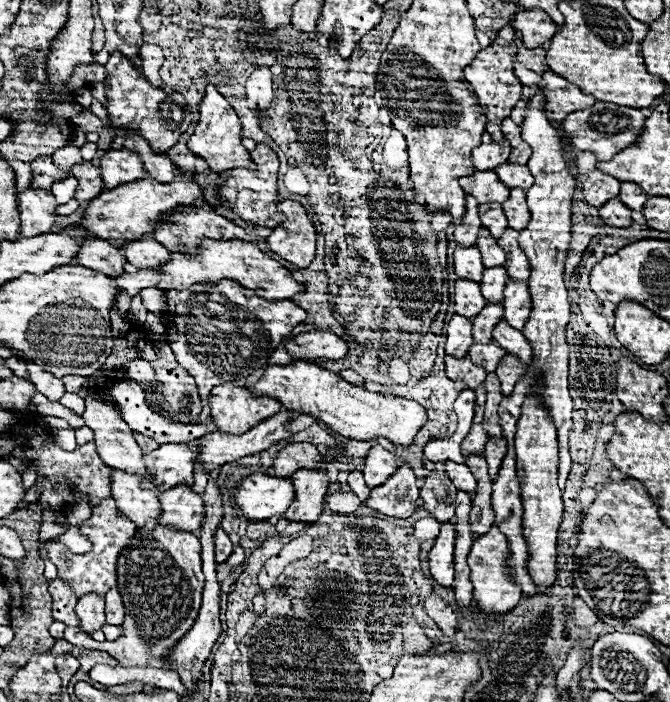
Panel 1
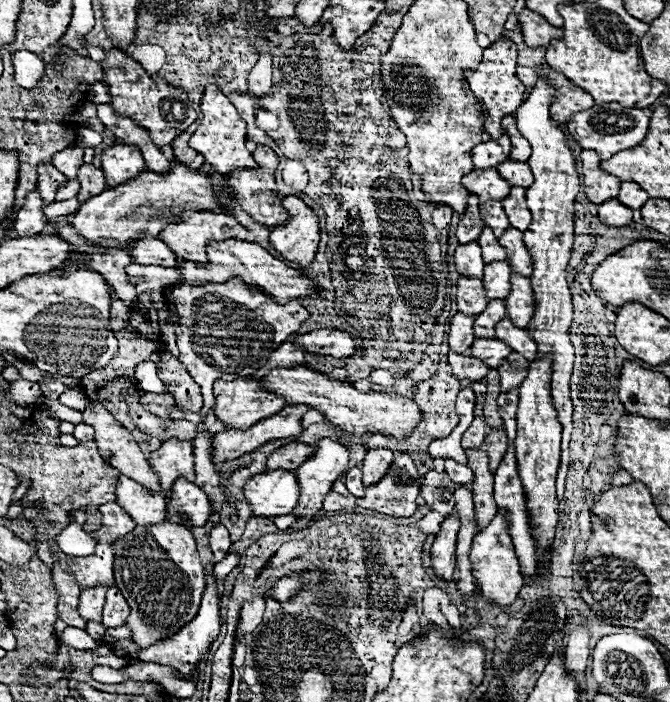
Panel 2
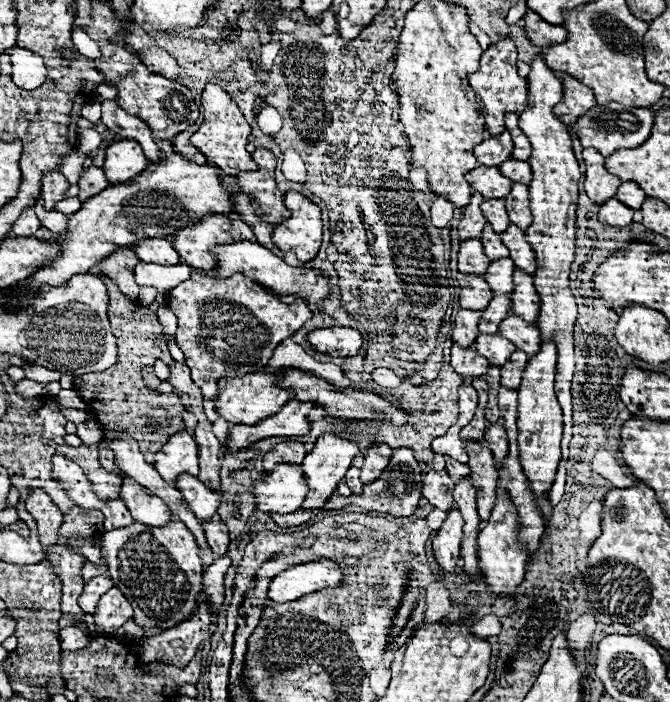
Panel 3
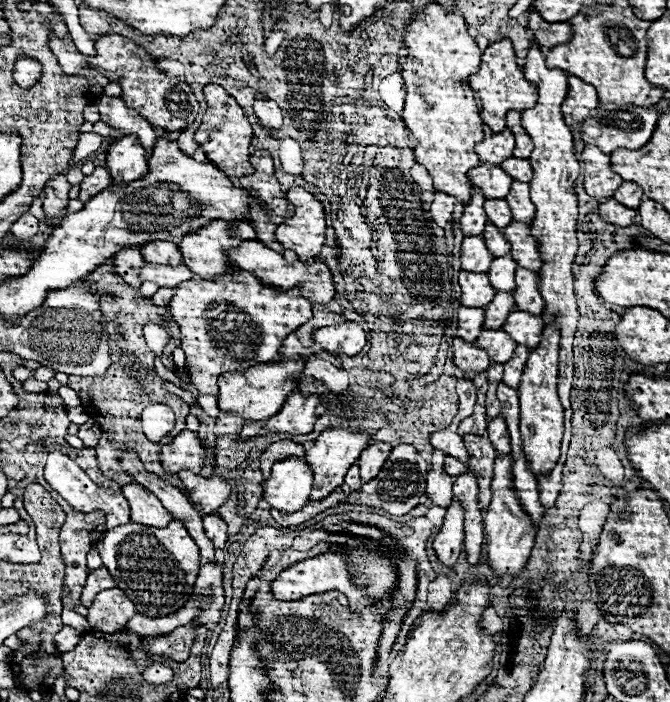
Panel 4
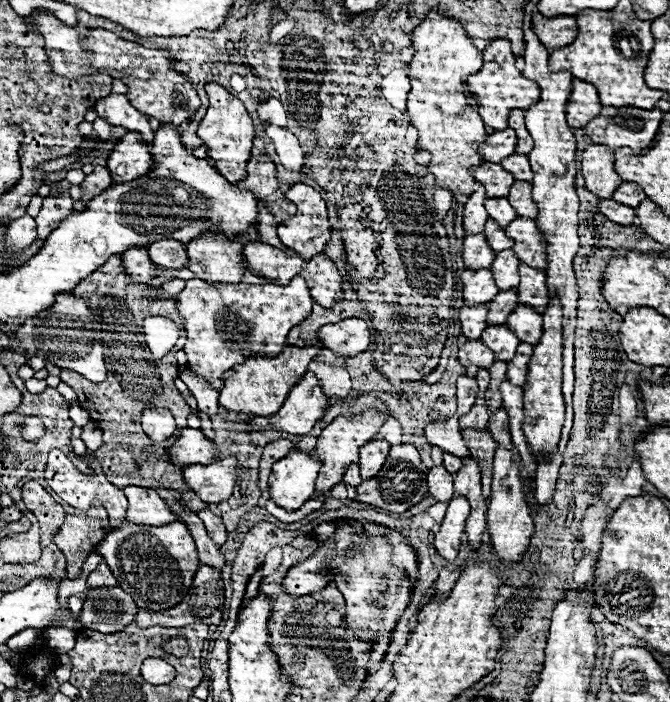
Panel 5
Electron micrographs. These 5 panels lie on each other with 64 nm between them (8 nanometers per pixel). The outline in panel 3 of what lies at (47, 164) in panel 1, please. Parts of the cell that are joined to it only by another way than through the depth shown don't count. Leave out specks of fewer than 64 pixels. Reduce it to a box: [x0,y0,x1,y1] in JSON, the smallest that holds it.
[40,170,68,210]

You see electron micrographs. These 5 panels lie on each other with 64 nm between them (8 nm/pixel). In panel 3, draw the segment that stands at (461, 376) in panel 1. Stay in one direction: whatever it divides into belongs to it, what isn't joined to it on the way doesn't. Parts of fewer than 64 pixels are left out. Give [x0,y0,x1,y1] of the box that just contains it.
[450,344,490,378]

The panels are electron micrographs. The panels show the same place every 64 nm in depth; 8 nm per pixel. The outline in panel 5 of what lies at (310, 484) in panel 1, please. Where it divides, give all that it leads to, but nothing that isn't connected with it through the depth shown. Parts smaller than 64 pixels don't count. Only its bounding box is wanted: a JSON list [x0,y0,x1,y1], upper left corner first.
[312,410,384,494]

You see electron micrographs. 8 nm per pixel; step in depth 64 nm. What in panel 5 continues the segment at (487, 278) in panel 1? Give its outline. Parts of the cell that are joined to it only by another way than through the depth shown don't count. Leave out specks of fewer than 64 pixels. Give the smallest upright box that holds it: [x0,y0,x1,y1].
[492,248,520,290]

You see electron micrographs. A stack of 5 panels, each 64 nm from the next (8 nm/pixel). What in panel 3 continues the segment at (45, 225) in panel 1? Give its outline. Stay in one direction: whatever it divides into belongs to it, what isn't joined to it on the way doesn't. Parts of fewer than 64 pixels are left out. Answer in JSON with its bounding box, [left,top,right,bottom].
[12,206,42,236]

